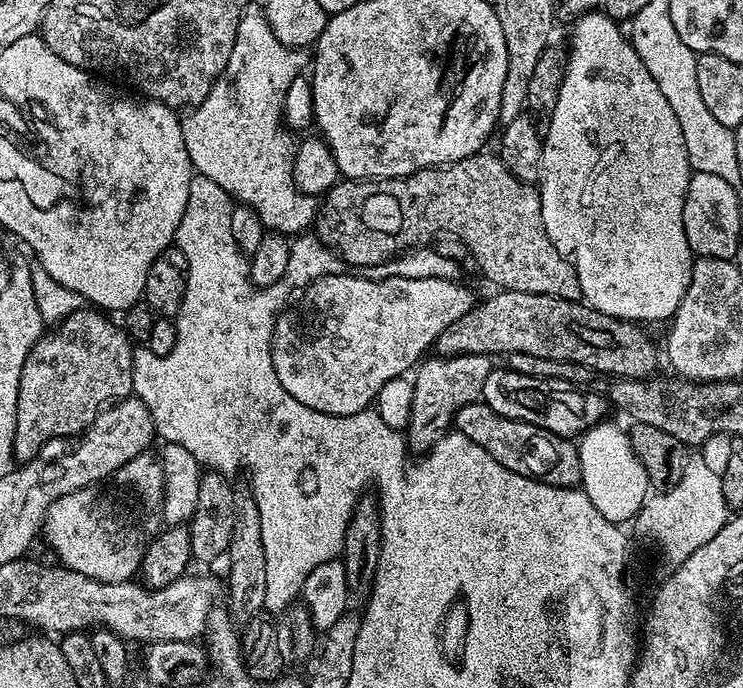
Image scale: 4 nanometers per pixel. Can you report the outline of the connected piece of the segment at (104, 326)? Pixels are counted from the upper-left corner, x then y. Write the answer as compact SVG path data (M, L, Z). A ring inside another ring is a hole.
M81 310L70 314L51 330L45 331L29 350L18 386L17 428L13 442L17 461L33 460L46 442L83 433L105 406L125 399L132 392L133 341L117 321L116 324L112 321L115 319L100 310L88 311L92 312Z

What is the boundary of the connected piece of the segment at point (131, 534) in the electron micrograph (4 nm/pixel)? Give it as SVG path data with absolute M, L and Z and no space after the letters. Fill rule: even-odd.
M95 487L83 488L74 494L58 498L44 516L42 540L52 547L59 563L70 572L84 574L98 582L126 583L141 569L144 551L150 536L132 520L116 516L104 500L96 497Z

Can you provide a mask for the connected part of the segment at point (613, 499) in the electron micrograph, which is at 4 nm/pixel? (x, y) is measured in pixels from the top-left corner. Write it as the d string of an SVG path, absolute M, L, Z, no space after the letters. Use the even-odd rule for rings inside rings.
M601 421L579 439L580 484L598 512L610 523L622 526L633 521L644 507L650 485L643 464L631 448L629 433L609 422Z

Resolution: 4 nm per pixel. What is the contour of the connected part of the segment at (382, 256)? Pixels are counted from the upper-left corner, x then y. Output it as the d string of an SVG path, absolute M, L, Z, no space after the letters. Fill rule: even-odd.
M477 154L475 156L467 156L458 162L450 162L442 164L438 168L423 168L409 176L399 176L393 180L350 180L341 179L328 192L324 193L319 201L316 218L314 221L314 235L325 244L327 248L339 254L345 265L354 267L356 270L372 270L375 264L384 266L389 261L395 259L401 254L429 243L427 241L431 236L436 236L439 232L449 232L452 236L457 236L466 247L472 251L472 256L476 259L476 264L480 267L480 272L492 284L497 284L497 289L506 292L529 292L530 294L546 294L547 296L557 296L563 300L580 300L580 287L578 286L578 274L574 274L574 266L570 266L570 262L566 262L562 258L562 254L558 254L558 250L554 250L554 242L550 242L550 234L546 234L546 222L542 222L542 202L540 194L535 183L520 180L514 174L510 174L508 169L499 155L484 156L485 154Z

